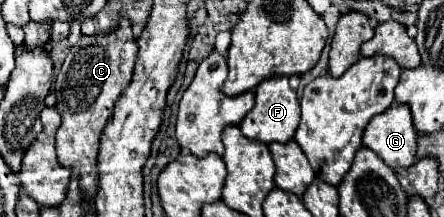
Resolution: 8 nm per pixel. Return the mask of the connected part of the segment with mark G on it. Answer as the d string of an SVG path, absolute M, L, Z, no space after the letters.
M394 104L370 120L362 144L374 150L390 168L398 170L414 164L416 136L408 104Z

